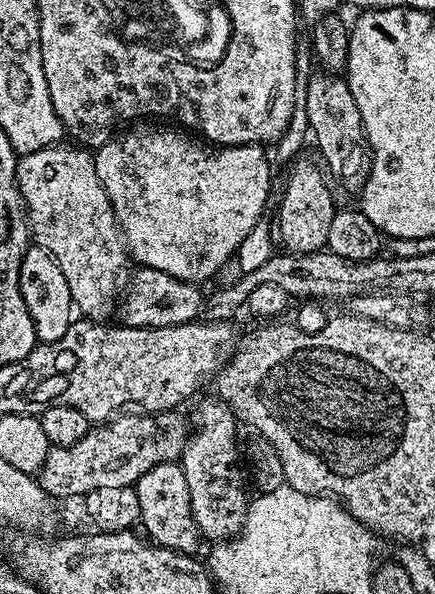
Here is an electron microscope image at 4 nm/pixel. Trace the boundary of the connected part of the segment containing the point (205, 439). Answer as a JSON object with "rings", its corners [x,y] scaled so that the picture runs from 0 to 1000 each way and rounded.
{"rings":[[[471,680],[453,694],[453,721],[437,726],[411,776],[430,805],[430,825],[439,838],[439,859],[453,891],[474,911],[529,909],[561,882],[568,837],[568,801],[559,793],[559,774],[545,763],[545,721],[549,709],[520,680]]]}

